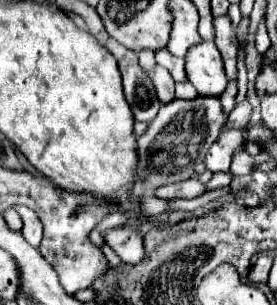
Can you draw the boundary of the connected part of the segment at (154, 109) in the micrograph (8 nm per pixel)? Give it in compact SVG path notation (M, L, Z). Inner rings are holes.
M109 38L105 46L109 48L109 52L115 56L119 64L125 98L133 110L135 120L151 122L159 112L161 104L155 96L155 88L149 74L145 74L137 64L137 54L129 48L123 48L123 44L119 44L115 38Z

